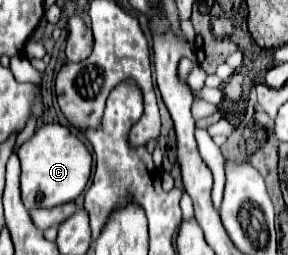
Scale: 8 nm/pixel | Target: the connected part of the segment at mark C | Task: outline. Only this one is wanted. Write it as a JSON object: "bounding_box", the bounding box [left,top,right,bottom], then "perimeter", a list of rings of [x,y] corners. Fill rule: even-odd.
{"bounding_box":[17,124,91,210],"perimeter":[[[43,124],[17,150],[21,162],[21,200],[27,210],[53,208],[73,202],[87,186],[91,176],[91,154],[85,144],[61,124]]]}

